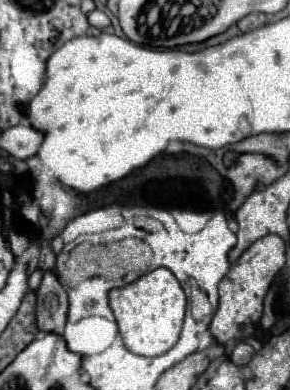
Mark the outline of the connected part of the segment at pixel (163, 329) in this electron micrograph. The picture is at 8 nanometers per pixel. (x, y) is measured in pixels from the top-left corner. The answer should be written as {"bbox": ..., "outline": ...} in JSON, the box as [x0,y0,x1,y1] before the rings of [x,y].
{"bbox":[108,267,186,357],"outline":[[[158,267],[138,277],[134,283],[110,291],[108,297],[114,314],[114,318],[108,321],[118,323],[116,339],[122,339],[128,351],[144,357],[156,357],[174,347],[186,313],[186,295],[172,271]]]}

